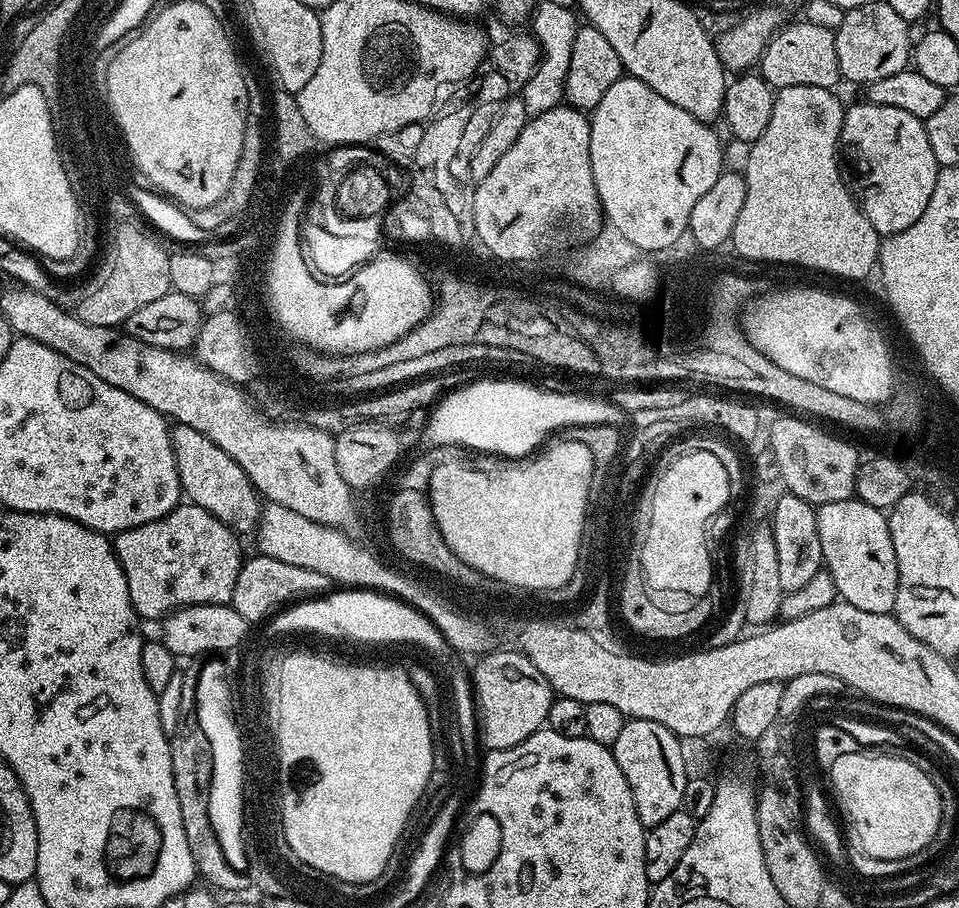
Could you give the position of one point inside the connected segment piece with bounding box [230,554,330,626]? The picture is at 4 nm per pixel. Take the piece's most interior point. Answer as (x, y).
(264, 586)

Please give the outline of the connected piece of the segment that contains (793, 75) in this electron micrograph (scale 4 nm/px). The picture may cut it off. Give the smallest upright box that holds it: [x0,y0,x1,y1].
[758,19,841,90]

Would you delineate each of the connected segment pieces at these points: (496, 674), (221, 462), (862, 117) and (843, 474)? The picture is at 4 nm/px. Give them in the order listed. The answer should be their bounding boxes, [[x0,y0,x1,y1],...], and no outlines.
[[470,650,554,749],[171,424,262,534],[838,103,941,237],[766,414,862,506]]

